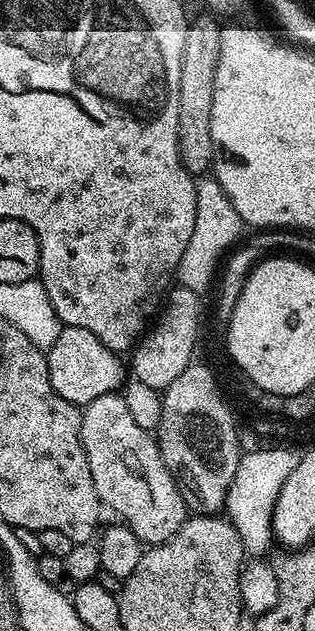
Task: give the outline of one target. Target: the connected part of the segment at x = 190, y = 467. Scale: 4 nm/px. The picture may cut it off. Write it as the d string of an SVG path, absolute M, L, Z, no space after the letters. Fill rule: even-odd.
M187 368L162 393L163 405L161 418L157 429L159 453L163 461L171 469L171 475L183 495L183 502L192 513L201 516L214 516L224 511L227 502L227 491L233 482L233 474L237 474L237 462L241 455L240 441L231 433L231 418L220 403L219 392L211 376L203 368Z

